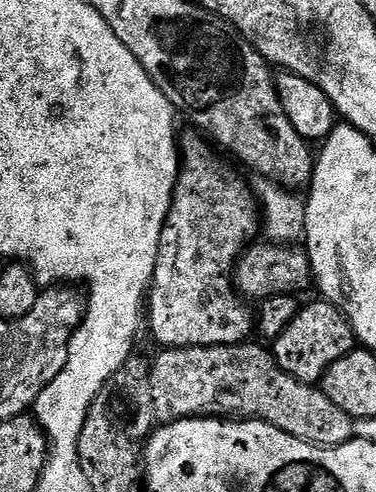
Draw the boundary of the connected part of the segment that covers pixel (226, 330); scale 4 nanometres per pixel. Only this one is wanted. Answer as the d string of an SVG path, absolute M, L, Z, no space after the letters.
M194 134L181 139L181 170L161 233L155 276L149 288L149 310L145 315L146 322L147 319L151 322L152 337L163 349L228 347L230 343L246 343L253 335L253 311L246 307L246 302L239 303L241 295L233 286L232 272L239 258L261 235L261 207L253 187L237 172L219 163L216 148L202 134Z

